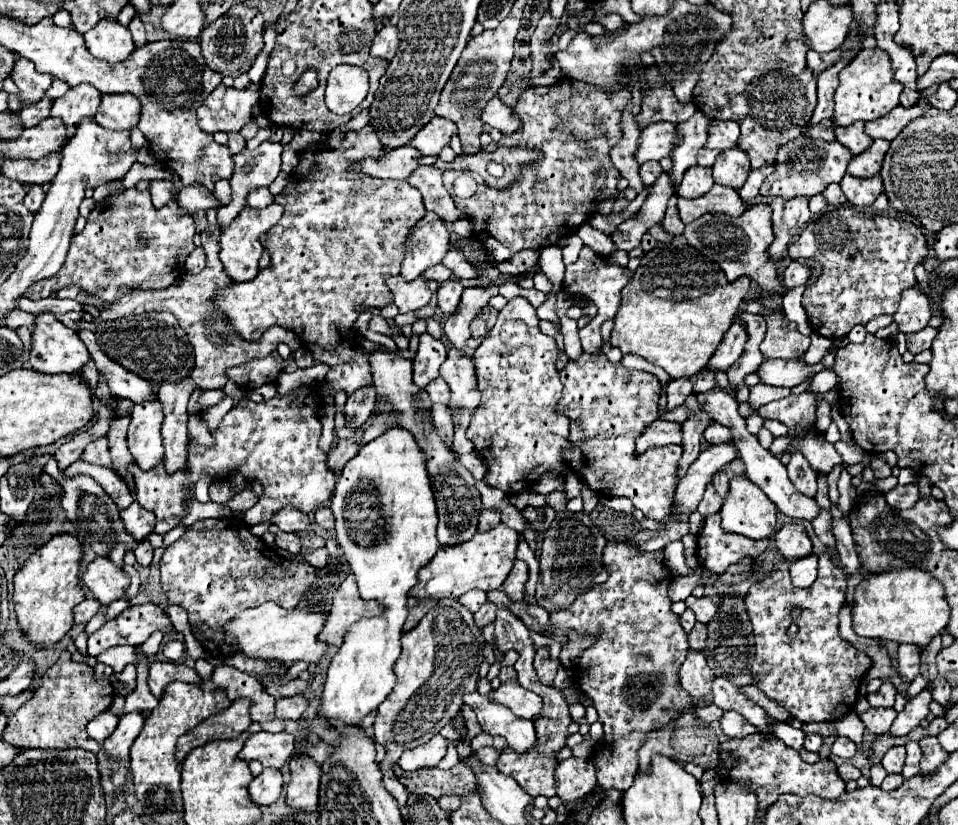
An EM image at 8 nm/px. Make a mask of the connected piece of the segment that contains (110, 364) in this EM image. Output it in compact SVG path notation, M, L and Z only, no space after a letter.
M86 329L78 332L78 336L84 342L94 360L97 370L103 374L105 382L109 384L109 390L119 396L119 398L129 398L135 404L143 402L143 400L155 400L157 396L151 392L151 384L139 376L135 376L133 372L123 372L123 368L119 368L119 364L115 364L97 344L95 333Z

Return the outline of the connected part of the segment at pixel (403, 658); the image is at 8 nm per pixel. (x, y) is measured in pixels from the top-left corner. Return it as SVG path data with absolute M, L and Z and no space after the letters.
M443 598L435 608L431 608L431 612L427 612L427 616L423 616L419 626L401 636L401 646L403 650L395 664L397 684L387 700L377 708L373 724L375 740L387 750L385 760L379 764L383 786L399 806L407 802L407 790L395 776L393 766L405 750L427 744L427 740L459 714L463 696L477 690L485 640L473 622L473 614L457 598Z

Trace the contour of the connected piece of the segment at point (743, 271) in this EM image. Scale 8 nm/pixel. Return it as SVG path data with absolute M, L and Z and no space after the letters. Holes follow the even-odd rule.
M769 204L747 206L743 216L739 216L739 218L723 216L723 212L701 216L695 222L685 226L683 236L687 238L687 242L695 250L699 250L709 260L717 262L721 266L721 270L725 272L727 280L737 280L741 276L749 276L751 280L761 284L763 290L769 294L781 294L783 296L787 292L787 288L781 286L781 282L777 278L775 262L771 262L771 258L767 256L767 248L773 242L771 206ZM771 274L773 274L773 278L769 278Z

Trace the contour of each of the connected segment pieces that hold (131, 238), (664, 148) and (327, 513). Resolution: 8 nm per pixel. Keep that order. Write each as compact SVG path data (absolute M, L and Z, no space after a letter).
M133 188L119 192L115 200L103 200L91 210L83 232L71 242L63 268L55 276L33 284L33 288L27 290L27 298L41 300L69 284L81 286L87 294L103 302L115 302L119 296L137 288L169 288L185 274L185 258L195 250L193 236L193 218L189 214L179 214L177 200L169 200L163 208L155 208L147 190L137 192Z
M667 122L651 124L643 128L641 144L635 158L639 164L649 160L661 160L675 150L675 144L679 144L679 132L675 124L667 124Z
M327 506L317 508L315 514L313 514L313 518L315 518L315 522L317 522L321 528L325 528L325 530L333 530L335 518L333 518L333 512L331 512Z

